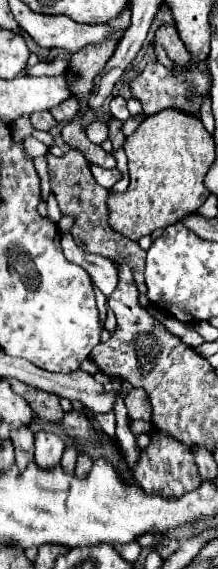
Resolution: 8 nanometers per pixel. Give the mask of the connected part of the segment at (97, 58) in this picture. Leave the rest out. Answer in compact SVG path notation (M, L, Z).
M115 39L99 43L99 45L89 45L89 47L81 49L79 53L75 53L71 57L69 71L79 75L79 79L75 79L75 81L71 79L71 91L75 93L75 97L81 103L79 115L84 115L86 110L89 109L87 95L89 95L89 91L93 87L93 79L105 67L105 63L113 55L113 51L115 51Z

